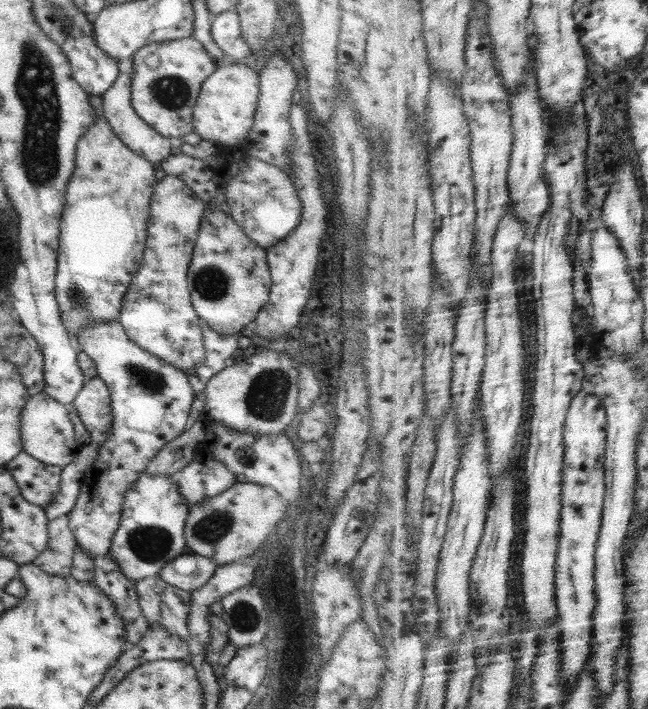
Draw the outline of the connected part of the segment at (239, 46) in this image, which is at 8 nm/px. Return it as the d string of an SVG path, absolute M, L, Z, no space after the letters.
M236 11L215 15L211 24L211 35L214 42L231 58L240 59L250 55L251 48L243 39L241 22Z

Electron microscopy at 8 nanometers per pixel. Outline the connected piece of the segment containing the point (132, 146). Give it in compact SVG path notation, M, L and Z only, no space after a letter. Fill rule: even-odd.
M119 71L118 78L100 97L102 99L103 115L116 133L116 136L132 152L139 154L142 158L149 160L151 163L161 162L168 158L170 154L172 140L157 133L145 120L142 120L131 105L131 71Z

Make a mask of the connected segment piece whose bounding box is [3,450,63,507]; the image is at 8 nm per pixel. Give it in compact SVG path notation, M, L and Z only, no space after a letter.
M23 450L3 467L14 477L23 498L32 504L44 506L59 489L63 467L40 462Z

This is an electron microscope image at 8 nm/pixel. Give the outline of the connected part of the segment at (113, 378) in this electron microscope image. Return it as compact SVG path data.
M118 320L89 324L75 335L73 343L79 352L88 354L90 359L94 360L97 377L105 382L110 391L112 415L115 418L109 437L98 447L90 470L85 472L74 508L68 514L69 527L75 536L75 542L95 559L98 556L104 556L110 550L121 519L126 491L133 487L138 477L147 469L150 460L163 449L163 446L185 431L195 390L189 383L187 373L154 357L152 353L144 351L130 341Z

